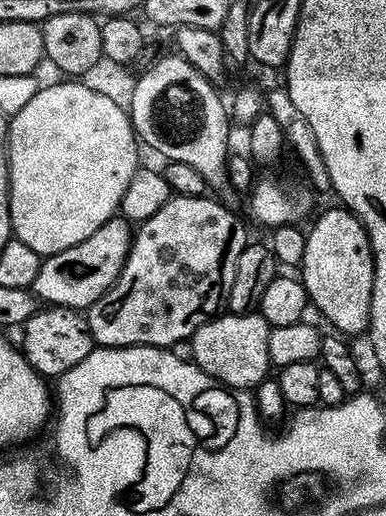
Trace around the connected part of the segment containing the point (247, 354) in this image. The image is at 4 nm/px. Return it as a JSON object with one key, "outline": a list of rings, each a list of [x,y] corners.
{"outline":[[[260,312],[231,313],[213,317],[197,329],[188,342],[189,356],[217,384],[231,389],[253,390],[267,380],[272,366],[268,355],[271,326]]]}

